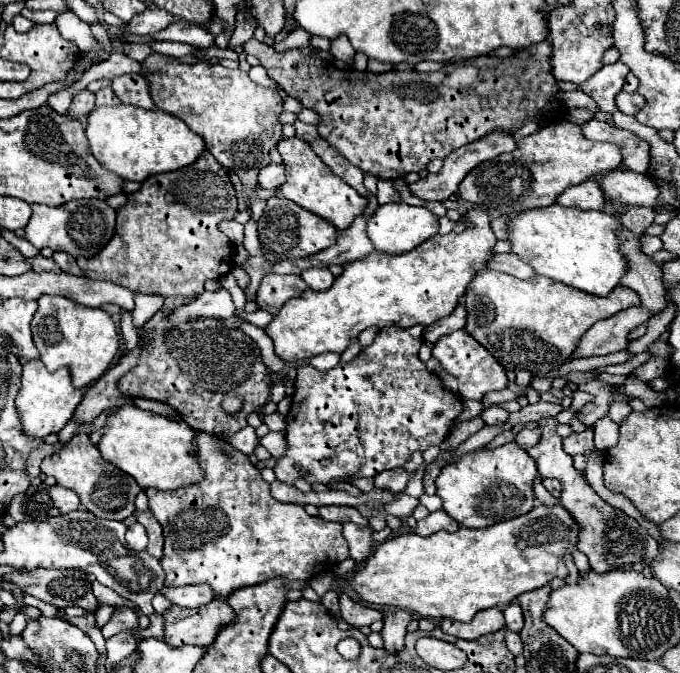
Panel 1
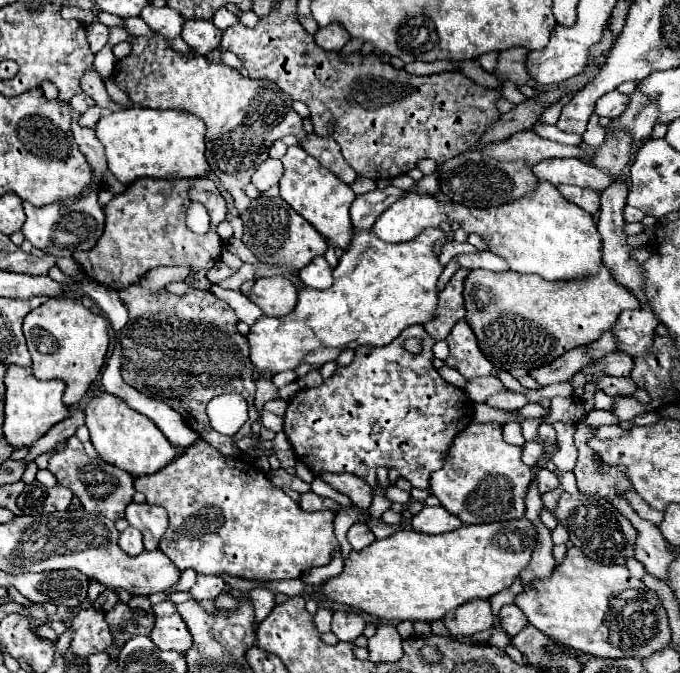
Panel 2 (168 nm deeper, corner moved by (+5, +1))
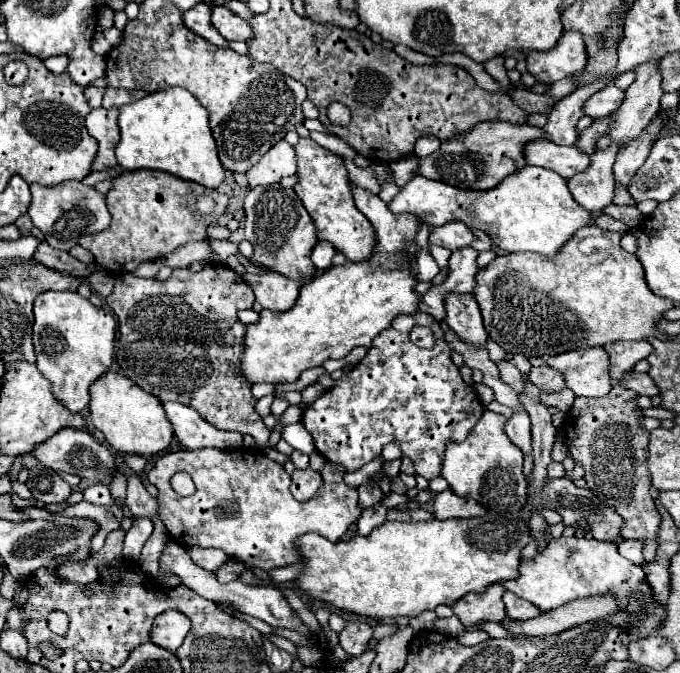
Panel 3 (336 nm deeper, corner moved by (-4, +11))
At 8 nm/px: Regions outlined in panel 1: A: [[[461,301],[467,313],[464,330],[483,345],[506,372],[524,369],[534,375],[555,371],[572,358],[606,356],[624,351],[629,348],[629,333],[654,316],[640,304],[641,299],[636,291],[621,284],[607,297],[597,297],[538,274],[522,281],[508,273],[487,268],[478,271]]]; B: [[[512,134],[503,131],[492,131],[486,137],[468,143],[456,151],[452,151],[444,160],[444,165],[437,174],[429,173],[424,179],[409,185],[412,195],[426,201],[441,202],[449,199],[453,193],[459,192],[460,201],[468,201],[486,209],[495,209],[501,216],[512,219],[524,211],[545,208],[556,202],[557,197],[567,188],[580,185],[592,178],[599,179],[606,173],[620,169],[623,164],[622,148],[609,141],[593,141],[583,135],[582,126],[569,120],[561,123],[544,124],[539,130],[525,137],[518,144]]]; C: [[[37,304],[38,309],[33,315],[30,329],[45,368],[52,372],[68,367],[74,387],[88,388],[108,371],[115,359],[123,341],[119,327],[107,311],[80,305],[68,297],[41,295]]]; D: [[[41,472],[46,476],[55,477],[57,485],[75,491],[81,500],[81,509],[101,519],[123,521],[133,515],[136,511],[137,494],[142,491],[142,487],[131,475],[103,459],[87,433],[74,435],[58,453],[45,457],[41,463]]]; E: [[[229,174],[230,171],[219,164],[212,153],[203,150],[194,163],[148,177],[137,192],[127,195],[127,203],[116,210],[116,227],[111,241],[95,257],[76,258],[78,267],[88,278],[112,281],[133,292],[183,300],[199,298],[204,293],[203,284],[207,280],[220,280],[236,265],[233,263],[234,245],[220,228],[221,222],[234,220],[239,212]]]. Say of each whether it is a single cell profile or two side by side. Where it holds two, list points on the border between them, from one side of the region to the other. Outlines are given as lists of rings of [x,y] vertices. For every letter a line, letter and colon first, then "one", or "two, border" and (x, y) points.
A: two, border (639, 304), (629, 306), (598, 320), (580, 338), (578, 345), (571, 355), (572, 357)
B: two, border (518, 145), (511, 151), (477, 164), (460, 181), (458, 190)
C: one
D: one
E: one

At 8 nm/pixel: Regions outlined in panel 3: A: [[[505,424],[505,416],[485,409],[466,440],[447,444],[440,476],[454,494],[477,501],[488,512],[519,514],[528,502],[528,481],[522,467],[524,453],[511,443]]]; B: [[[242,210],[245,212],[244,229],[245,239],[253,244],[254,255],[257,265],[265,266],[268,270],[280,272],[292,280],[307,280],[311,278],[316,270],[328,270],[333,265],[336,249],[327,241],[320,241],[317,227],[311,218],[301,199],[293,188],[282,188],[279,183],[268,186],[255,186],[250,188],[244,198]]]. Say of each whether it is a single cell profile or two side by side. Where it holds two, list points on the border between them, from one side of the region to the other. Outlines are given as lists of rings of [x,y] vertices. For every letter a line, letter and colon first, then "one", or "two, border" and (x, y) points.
A: one
B: two, border (319, 240), (312, 248), (310, 254), (310, 260), (316, 269)

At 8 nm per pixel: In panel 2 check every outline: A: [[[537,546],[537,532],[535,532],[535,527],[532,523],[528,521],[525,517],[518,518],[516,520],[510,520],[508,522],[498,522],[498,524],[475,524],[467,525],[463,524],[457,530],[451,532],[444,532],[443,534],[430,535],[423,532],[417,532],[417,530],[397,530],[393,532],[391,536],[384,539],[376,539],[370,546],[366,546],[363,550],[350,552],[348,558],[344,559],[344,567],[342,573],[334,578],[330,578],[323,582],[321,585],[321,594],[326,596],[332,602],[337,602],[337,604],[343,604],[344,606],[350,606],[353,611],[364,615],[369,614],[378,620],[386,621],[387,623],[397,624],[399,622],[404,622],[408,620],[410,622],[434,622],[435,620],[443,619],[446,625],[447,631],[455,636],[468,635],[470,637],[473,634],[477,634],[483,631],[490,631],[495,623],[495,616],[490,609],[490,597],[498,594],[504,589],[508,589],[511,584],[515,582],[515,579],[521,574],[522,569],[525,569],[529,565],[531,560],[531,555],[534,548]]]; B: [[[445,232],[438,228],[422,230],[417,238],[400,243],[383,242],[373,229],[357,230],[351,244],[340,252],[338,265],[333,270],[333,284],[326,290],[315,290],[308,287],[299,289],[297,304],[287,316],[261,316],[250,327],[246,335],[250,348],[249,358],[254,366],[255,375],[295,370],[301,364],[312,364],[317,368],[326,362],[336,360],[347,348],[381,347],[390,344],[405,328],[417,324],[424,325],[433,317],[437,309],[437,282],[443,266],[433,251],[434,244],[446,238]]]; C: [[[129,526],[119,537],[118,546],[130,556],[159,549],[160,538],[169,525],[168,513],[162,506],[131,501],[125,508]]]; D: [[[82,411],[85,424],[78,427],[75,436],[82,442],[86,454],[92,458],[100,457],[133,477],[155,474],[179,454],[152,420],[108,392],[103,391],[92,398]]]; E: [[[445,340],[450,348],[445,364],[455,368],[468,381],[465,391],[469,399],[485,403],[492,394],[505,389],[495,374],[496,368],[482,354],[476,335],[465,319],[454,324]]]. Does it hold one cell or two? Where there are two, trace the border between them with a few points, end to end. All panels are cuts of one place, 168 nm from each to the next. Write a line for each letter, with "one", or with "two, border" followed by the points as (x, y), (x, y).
A: two, border (488, 599), (476, 597), (465, 601), (452, 609), (443, 618)
B: one
C: two, border (129, 526), (134, 527), (141, 534), (145, 548)
D: two, border (84, 425), (89, 431), (89, 440), (92, 446), (100, 456)
E: two, border (494, 374), (472, 377), (467, 380)

